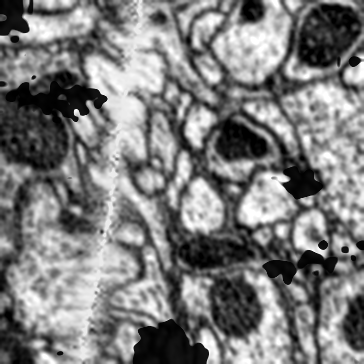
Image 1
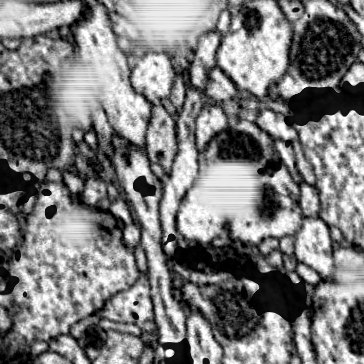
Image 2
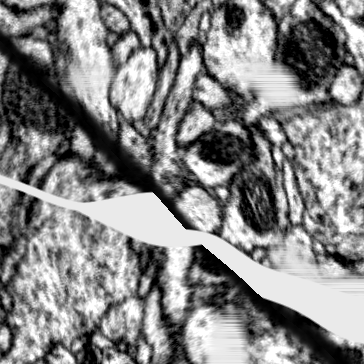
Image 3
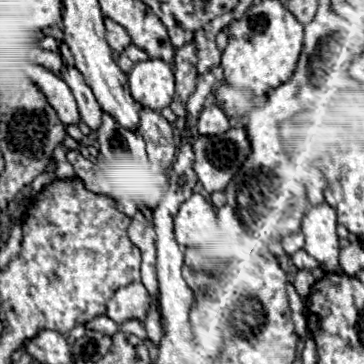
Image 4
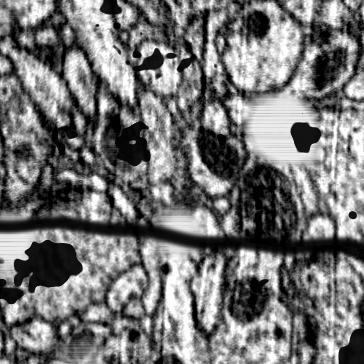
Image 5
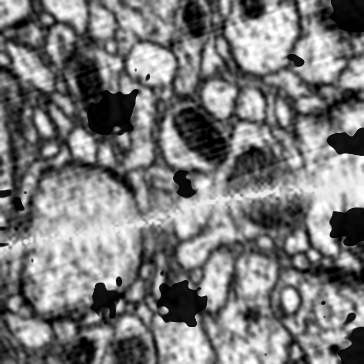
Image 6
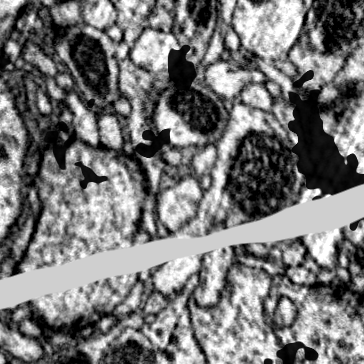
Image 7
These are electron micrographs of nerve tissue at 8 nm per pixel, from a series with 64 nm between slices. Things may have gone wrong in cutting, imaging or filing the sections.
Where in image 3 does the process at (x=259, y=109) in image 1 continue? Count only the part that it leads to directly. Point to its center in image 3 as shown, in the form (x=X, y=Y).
(x=273, y=130)

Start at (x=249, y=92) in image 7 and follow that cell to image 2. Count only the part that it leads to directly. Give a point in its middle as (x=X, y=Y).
(x=221, y=88)

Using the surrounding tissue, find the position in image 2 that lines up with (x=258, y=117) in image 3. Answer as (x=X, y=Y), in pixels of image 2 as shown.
(x=269, y=115)

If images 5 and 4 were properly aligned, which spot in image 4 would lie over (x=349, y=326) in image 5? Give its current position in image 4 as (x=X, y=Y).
(x=349, y=336)

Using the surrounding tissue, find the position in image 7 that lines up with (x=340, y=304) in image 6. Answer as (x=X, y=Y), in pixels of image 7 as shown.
(x=337, y=318)

